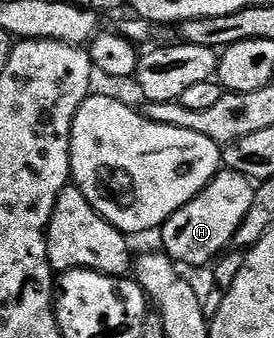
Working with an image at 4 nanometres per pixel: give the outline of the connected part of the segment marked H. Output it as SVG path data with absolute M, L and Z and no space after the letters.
M228 171L218 172L198 197L165 220L159 230L164 252L181 267L216 262L232 246L235 231L239 231L247 211L251 211L254 192L254 182L249 178Z

